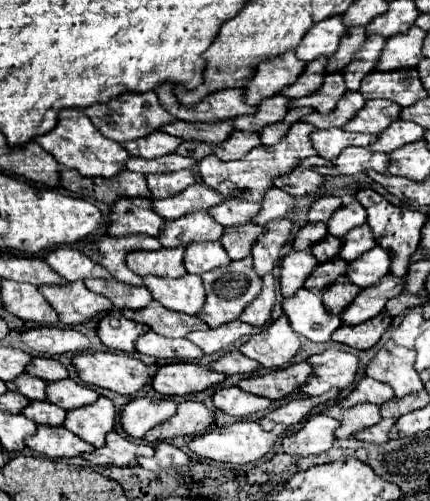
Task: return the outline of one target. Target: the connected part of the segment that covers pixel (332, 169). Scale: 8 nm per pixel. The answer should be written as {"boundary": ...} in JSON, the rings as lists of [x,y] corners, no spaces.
{"boundary":[[[349,146],[329,166],[321,166],[319,174],[323,174],[323,176],[359,174],[361,170],[369,170],[369,168],[373,168],[377,172],[385,172],[387,164],[389,164],[387,154],[377,154],[377,152],[371,152],[369,148]]]}

